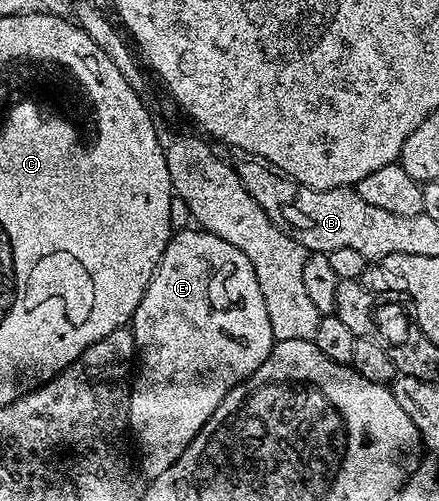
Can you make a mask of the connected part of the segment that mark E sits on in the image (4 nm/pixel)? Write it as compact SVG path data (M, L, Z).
M177 230L170 235L169 244L163 250L163 254L157 263L155 274L139 302L131 321L131 331L133 334L133 347L135 349L135 360L139 367L131 380L129 389L129 428L131 436L137 439L137 448L141 451L141 460L139 456L139 471L146 481L159 478L163 470L167 470L187 450L187 446L199 434L199 430L219 410L219 402L227 398L229 391L237 384L243 383L252 372L259 370L263 362L269 356L269 352L274 346L273 331L271 330L271 318L267 318L267 306L263 302L263 294L259 290L259 282L255 278L255 272L249 259L231 242L223 242L214 232L204 230Z

